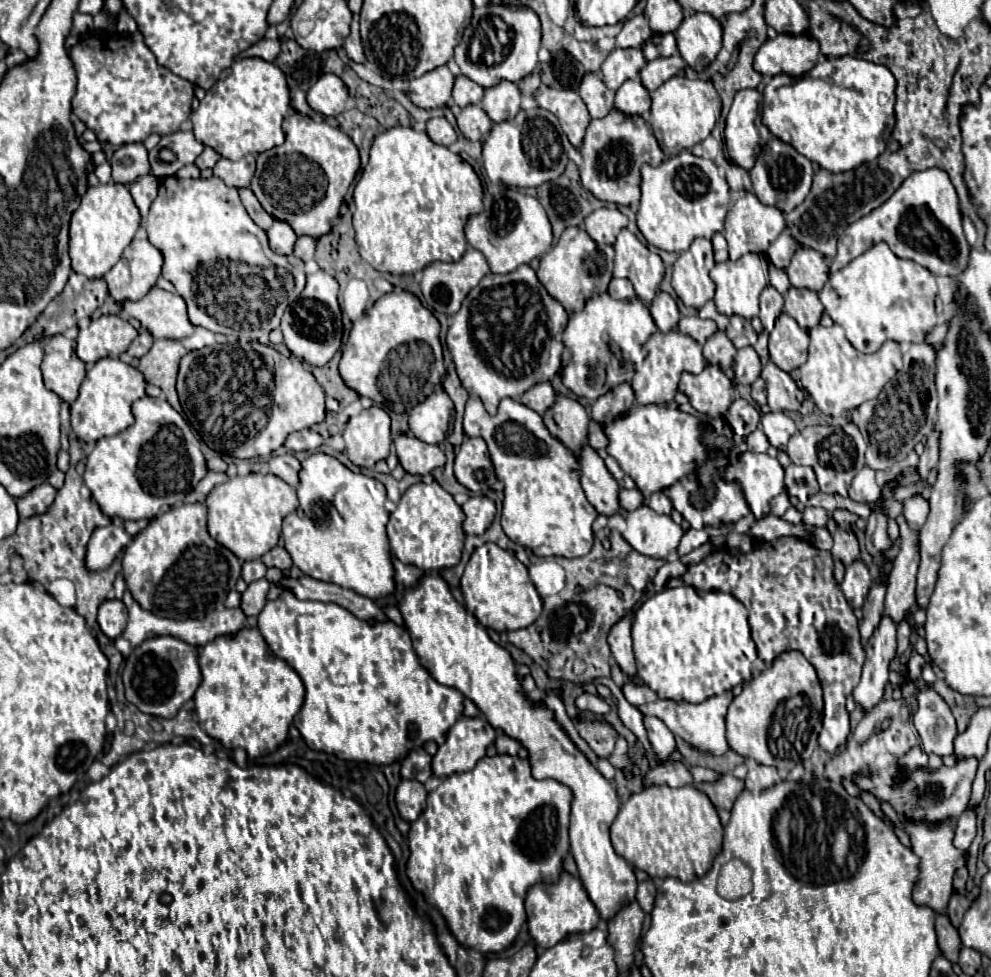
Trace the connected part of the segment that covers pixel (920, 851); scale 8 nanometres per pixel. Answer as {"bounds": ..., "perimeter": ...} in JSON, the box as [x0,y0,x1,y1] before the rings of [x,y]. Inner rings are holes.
{"bounds":[907,822,965,914],"perimeter":[[[907,822],[907,832],[913,844],[913,852],[921,858],[919,864],[919,880],[913,888],[913,902],[917,906],[929,906],[937,914],[945,914],[949,898],[953,894],[953,874],[957,868],[965,866],[965,852],[957,850],[953,846],[953,824],[951,822],[941,822],[941,826],[927,826],[923,822]]]}

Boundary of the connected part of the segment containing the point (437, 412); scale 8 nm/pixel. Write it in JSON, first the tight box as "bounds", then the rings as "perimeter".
{"bounds":[409,386,451,444],"perimeter":[[[435,386],[435,392],[425,402],[421,402],[421,406],[415,406],[409,412],[409,428],[419,440],[427,444],[439,444],[447,438],[451,414],[451,398],[441,386]]]}

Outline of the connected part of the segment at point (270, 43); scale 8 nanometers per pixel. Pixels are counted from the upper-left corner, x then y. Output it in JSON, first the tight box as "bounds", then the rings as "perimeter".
{"bounds":[235,38,281,62],"perimeter":[[[263,38],[259,40],[257,44],[253,44],[249,50],[245,50],[245,54],[239,54],[235,60],[243,58],[263,58],[267,62],[273,62],[277,58],[281,50],[281,42],[279,40],[269,40],[269,38]]]}

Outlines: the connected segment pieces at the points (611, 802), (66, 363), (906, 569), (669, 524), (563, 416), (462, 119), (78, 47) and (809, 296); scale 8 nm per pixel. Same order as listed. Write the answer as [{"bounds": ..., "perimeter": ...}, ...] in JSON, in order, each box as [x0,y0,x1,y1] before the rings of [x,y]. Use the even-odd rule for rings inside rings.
[{"bounds":[399,574,637,922],"perimeter":[[[425,574],[417,588],[405,592],[399,610],[411,634],[413,648],[433,678],[439,684],[457,688],[465,698],[477,704],[493,728],[501,728],[507,736],[519,740],[529,750],[535,778],[553,778],[573,790],[569,828],[571,854],[577,862],[581,882],[601,918],[605,922],[615,918],[623,906],[635,900],[637,892],[633,868],[615,854],[609,840],[609,828],[619,812],[615,786],[575,748],[547,708],[533,706],[525,694],[521,694],[521,678],[517,676],[511,654],[495,644],[477,620],[471,620],[469,612],[451,596],[449,586],[441,576]]]},{"bounds":[43,336,85,402],"perimeter":[[[51,336],[43,340],[43,382],[61,400],[73,402],[85,378],[85,364],[75,354],[75,340],[65,336]]]},{"bounds":[885,518,919,624],"perimeter":[[[897,518],[901,530],[899,554],[893,562],[893,574],[889,576],[885,610],[893,614],[893,620],[899,624],[905,612],[915,604],[915,574],[919,568],[919,540],[917,532],[911,530],[905,518]]]},{"bounds":[623,506,683,558],"perimeter":[[[641,506],[635,512],[627,514],[627,530],[623,538],[641,554],[651,558],[669,558],[683,536],[679,524],[671,516],[653,512],[649,506]]]},{"bounds":[543,394,589,456],"perimeter":[[[559,394],[557,402],[543,414],[543,420],[555,438],[559,438],[573,454],[581,456],[589,434],[589,414],[577,400]]]},{"bounds":[457,104,493,142],"perimeter":[[[473,104],[473,106],[467,106],[459,112],[457,116],[457,126],[459,130],[463,132],[463,136],[471,142],[477,142],[477,140],[485,140],[493,122],[491,118],[485,114],[485,110],[479,106],[479,104]]]},{"bounds":[71,30,193,144],"perimeter":[[[137,30],[131,36],[115,34],[115,42],[109,44],[99,36],[85,36],[71,48],[71,58],[77,72],[77,90],[73,96],[73,114],[81,118],[87,128],[95,130],[101,142],[111,144],[131,144],[143,142],[149,134],[157,132],[161,136],[173,134],[191,114],[191,100],[193,100],[193,84],[183,80],[181,76],[157,66],[153,52],[143,42],[143,34]]]},{"bounds":[785,288,823,330],"perimeter":[[[789,288],[785,294],[785,312],[797,320],[803,330],[811,330],[819,324],[823,314],[823,304],[813,290],[797,290]]]}]

